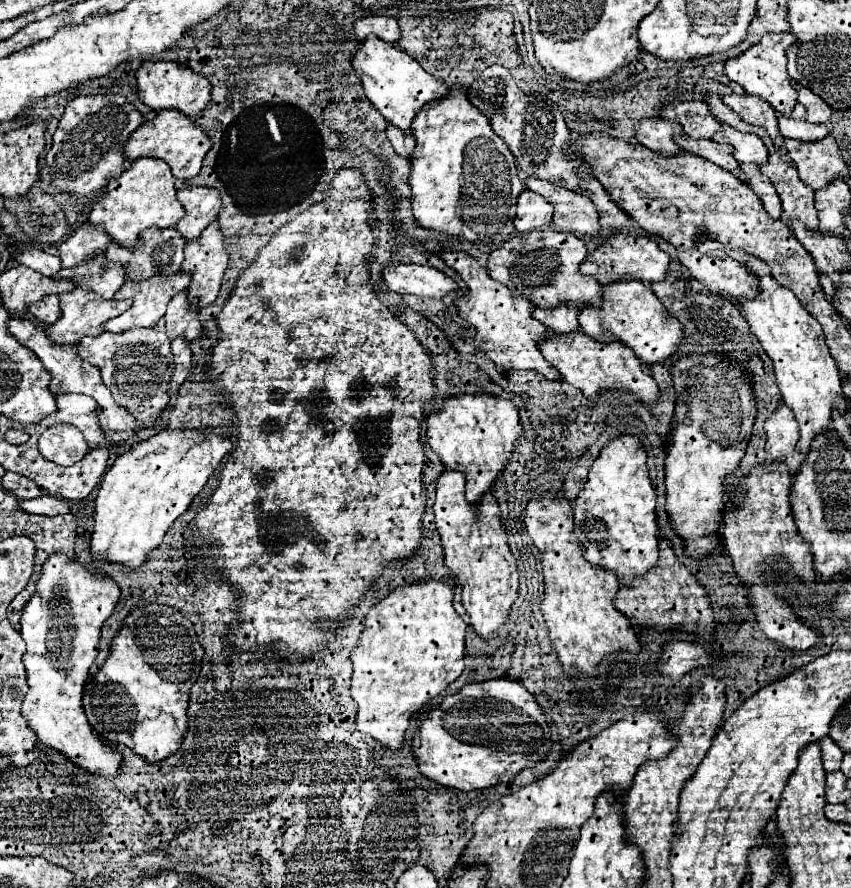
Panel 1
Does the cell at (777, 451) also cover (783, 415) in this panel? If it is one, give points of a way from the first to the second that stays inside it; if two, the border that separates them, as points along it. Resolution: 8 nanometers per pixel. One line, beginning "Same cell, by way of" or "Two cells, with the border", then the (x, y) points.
Same cell, by way of (785, 442)

